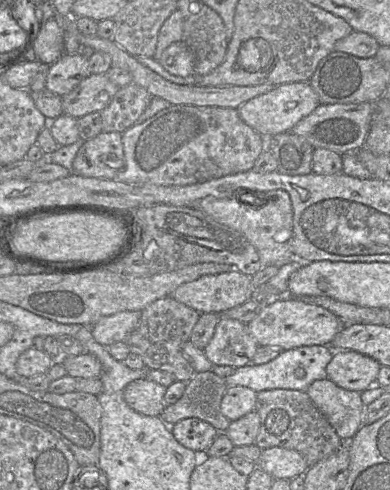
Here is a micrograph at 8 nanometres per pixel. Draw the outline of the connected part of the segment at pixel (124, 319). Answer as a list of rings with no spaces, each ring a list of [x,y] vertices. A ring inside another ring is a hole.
[[[122,311],[101,317],[91,327],[94,339],[104,347],[125,339],[136,329],[141,320],[141,311]]]

